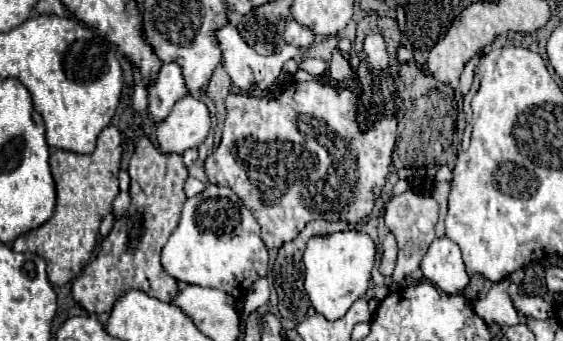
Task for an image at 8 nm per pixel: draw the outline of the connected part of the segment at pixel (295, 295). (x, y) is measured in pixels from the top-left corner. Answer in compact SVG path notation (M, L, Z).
M322 219L310 221L310 223L300 231L300 235L298 235L294 241L290 241L290 243L286 243L286 245L280 247L278 259L276 259L276 263L272 265L272 273L274 273L274 283L276 283L274 287L276 287L276 293L278 293L278 309L280 309L280 315L282 315L284 319L288 319L288 321L302 321L302 319L306 317L308 307L310 307L308 295L306 295L306 291L304 291L304 285L300 283L302 277L304 277L302 253L304 253L304 249L306 249L306 243L310 241L310 237L316 237L316 235L322 235L322 237L324 237L324 233L336 233L336 231L344 231L344 229L346 229L344 223L328 223L328 221L322 221Z

